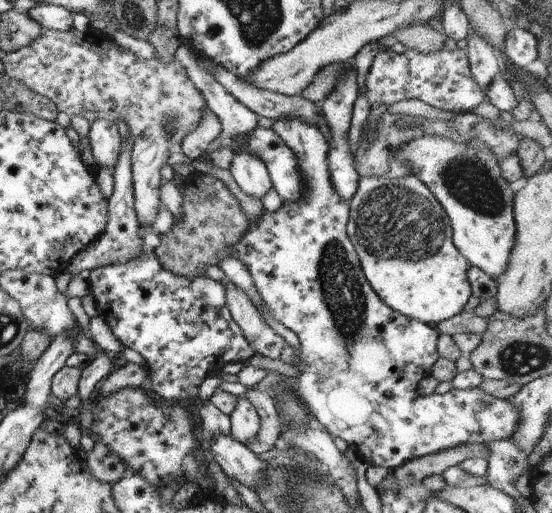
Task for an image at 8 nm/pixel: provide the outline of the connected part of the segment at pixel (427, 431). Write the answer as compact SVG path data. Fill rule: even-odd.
M277 119L273 122L271 129L275 131L275 134L283 141L283 144L291 150L298 162L298 171L302 178L300 199L294 200L293 202L283 201L282 205L274 212L262 210L258 218L254 221L248 221L246 229L237 239L237 242L230 246L229 257L241 261L241 264L247 269L255 290L258 292L260 300L267 307L269 314L298 338L300 347L295 352L298 356L296 359L297 370L300 375L297 376L297 384L293 384L293 394L300 400L300 403L305 406L312 420L323 425L331 436L338 436L341 440L344 440L347 446L352 447L356 454L368 465L380 465L389 470L398 467L405 461L459 445L475 443L488 445L493 441L511 440L512 434L516 431L520 420L516 408L512 407L512 404L507 399L495 398L494 396L484 393L479 387L463 390L452 388L441 396L433 394L429 397L424 397L417 392L418 382L423 377L429 376L431 364L438 358L436 340L439 332L437 332L432 325L423 324L418 320L407 318L407 316L403 316L403 314L391 310L391 307L383 304L383 301L369 286L361 270L355 249L346 233L346 222L349 220L348 203L335 192L330 181L328 164L326 163L328 143L325 141L325 138L323 138L323 134L319 132L317 127L304 123L303 121L298 121L297 119Z

